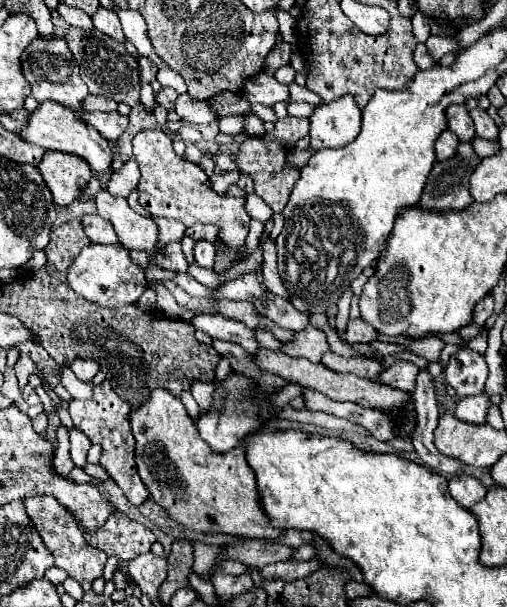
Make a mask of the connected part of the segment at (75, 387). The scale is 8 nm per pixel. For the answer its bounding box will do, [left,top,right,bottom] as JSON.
[61,368,93,400]

